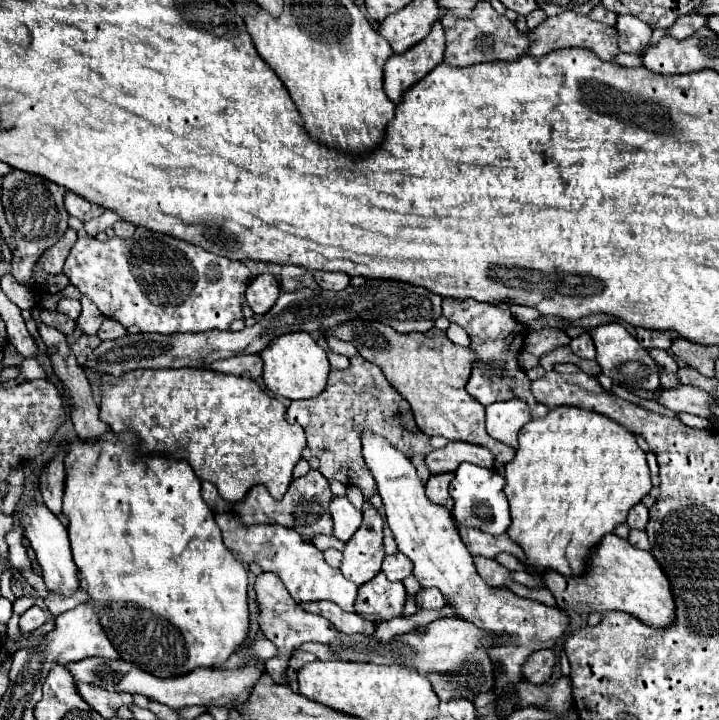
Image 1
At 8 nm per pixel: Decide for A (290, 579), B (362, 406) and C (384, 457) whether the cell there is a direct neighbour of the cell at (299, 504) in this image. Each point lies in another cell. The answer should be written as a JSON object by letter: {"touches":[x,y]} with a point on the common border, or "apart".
{"A":{"touches":[271,524]},"B":{"touches":[321,474]},"C":"apart"}

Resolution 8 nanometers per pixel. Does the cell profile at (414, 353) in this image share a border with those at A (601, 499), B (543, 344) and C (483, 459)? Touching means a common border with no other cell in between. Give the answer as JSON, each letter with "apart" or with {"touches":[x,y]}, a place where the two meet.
{"A":{"touches":[509,461]},"B":"apart","C":{"touches":[480,445]}}

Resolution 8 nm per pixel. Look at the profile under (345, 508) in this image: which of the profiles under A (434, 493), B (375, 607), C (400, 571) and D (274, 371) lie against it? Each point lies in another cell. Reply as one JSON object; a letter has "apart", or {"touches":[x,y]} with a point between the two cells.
{"A":"apart","B":"apart","C":"apart","D":"apart"}

